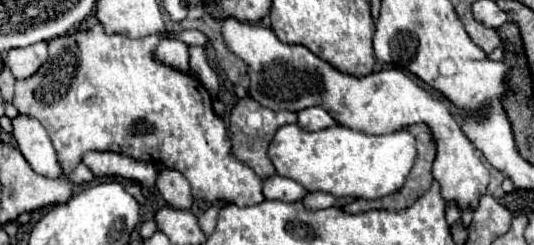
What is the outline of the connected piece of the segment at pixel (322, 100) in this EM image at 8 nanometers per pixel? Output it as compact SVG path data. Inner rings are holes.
M224 17L218 21L226 47L250 67L248 93L254 101L274 111L302 111L306 107L318 105L326 109L340 125L358 129L362 133L394 133L402 127L424 123L430 127L432 139L436 143L432 175L440 183L444 199L448 203L456 199L460 209L474 209L478 205L478 199L486 193L486 185L490 179L488 169L476 155L474 145L462 133L450 111L428 91L416 85L405 69L390 67L374 71L366 77L352 77L334 69L304 45L282 43L270 27L244 23L234 17Z

